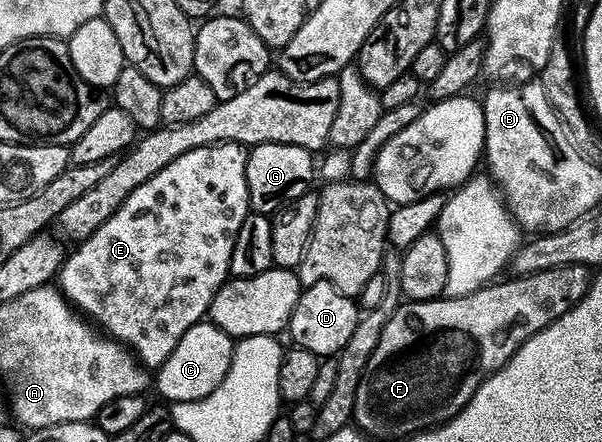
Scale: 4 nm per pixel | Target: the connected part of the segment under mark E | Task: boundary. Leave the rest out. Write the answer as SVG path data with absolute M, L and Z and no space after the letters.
M235 142L212 144L179 154L179 158L163 166L155 178L147 178L143 186L131 190L119 210L65 257L59 287L66 299L92 317L112 339L131 349L146 369L157 369L167 354L175 350L179 338L183 338L191 326L206 319L215 294L230 279L231 250L239 226L243 226L251 212L247 190L248 157L246 145Z

